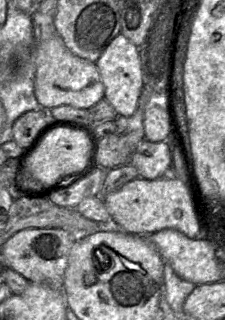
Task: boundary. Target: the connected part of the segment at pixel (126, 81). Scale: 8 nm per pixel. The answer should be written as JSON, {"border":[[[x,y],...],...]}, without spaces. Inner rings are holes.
{"border":[[[119,33],[103,50],[95,64],[104,84],[104,98],[115,108],[118,116],[132,115],[143,88],[143,75],[138,47]]]}

